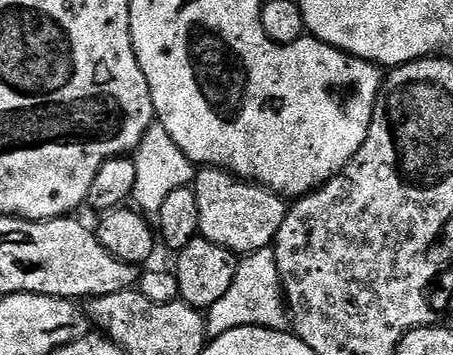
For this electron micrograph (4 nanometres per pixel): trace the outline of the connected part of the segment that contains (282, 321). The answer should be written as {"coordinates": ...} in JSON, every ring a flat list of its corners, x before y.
{"coordinates":[[267,249,254,251,239,262,236,281,232,289,216,301,205,312,206,334,213,337,223,335,237,327,269,327,272,331,283,330,288,323,288,311,284,306,282,286,278,282,278,270,275,267,274,252]]}

